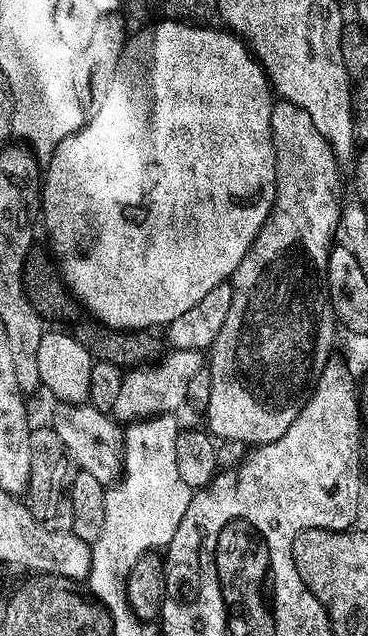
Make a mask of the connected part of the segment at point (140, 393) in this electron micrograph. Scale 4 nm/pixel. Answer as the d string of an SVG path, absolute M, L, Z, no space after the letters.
M175 347L170 351L159 364L131 367L123 375L122 391L112 409L113 415L118 415L125 422L137 422L143 418L177 413L177 408L187 403L188 378L203 367L204 356L199 349Z

